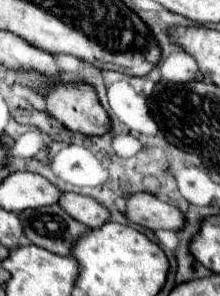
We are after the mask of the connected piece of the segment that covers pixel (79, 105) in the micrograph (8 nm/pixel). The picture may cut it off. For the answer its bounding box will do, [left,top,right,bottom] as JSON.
[45,85,109,135]

